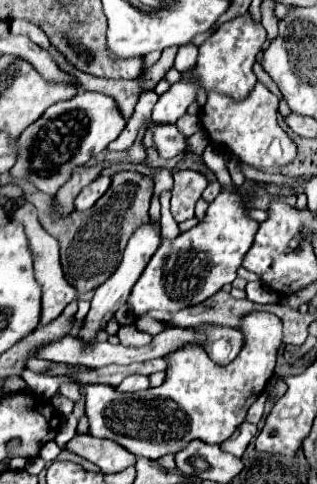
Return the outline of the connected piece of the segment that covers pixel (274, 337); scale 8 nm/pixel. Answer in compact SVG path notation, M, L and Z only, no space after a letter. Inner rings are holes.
M251 311L239 317L237 331L243 333L245 341L239 355L229 365L213 363L201 343L187 343L163 357L167 361L167 371L161 387L117 395L113 387L81 383L79 389L85 391L89 433L111 439L133 455L147 459L157 459L167 453L173 455L191 439L215 445L229 439L231 433L245 421L247 409L259 399L273 377L283 337L283 323L273 313ZM107 389L115 395L111 401L117 403L101 403L101 397L103 401L109 397Z

